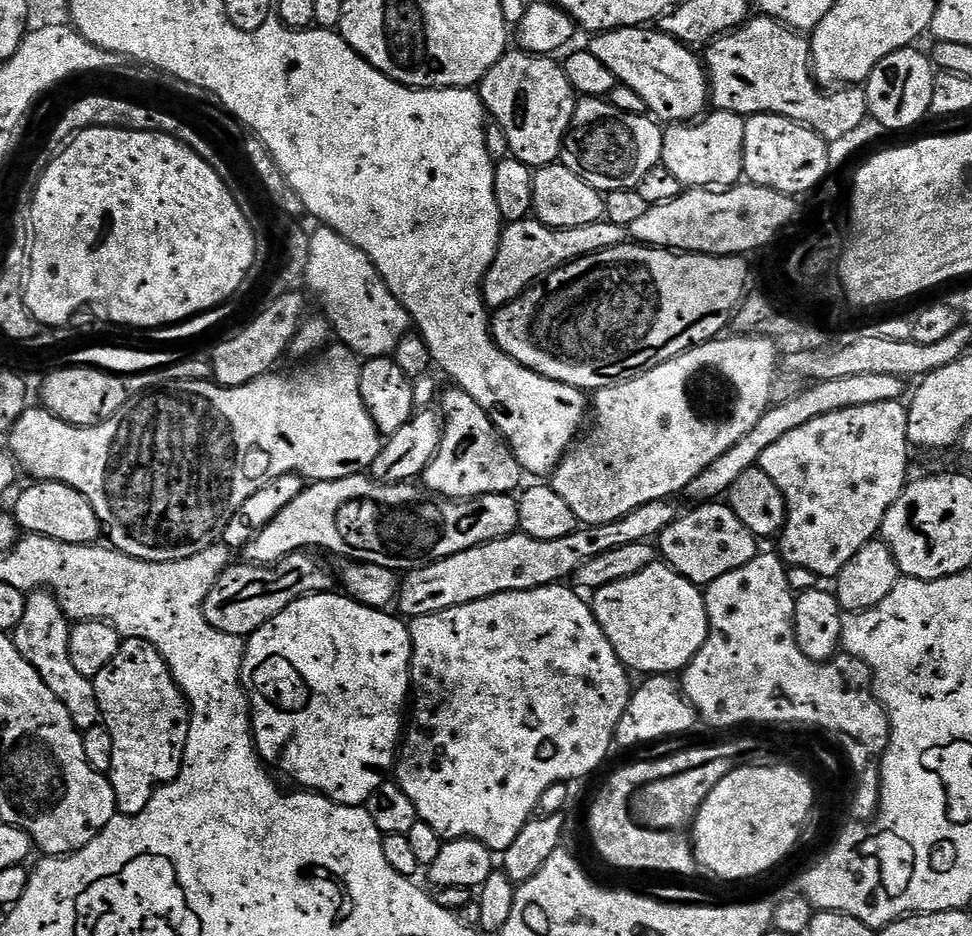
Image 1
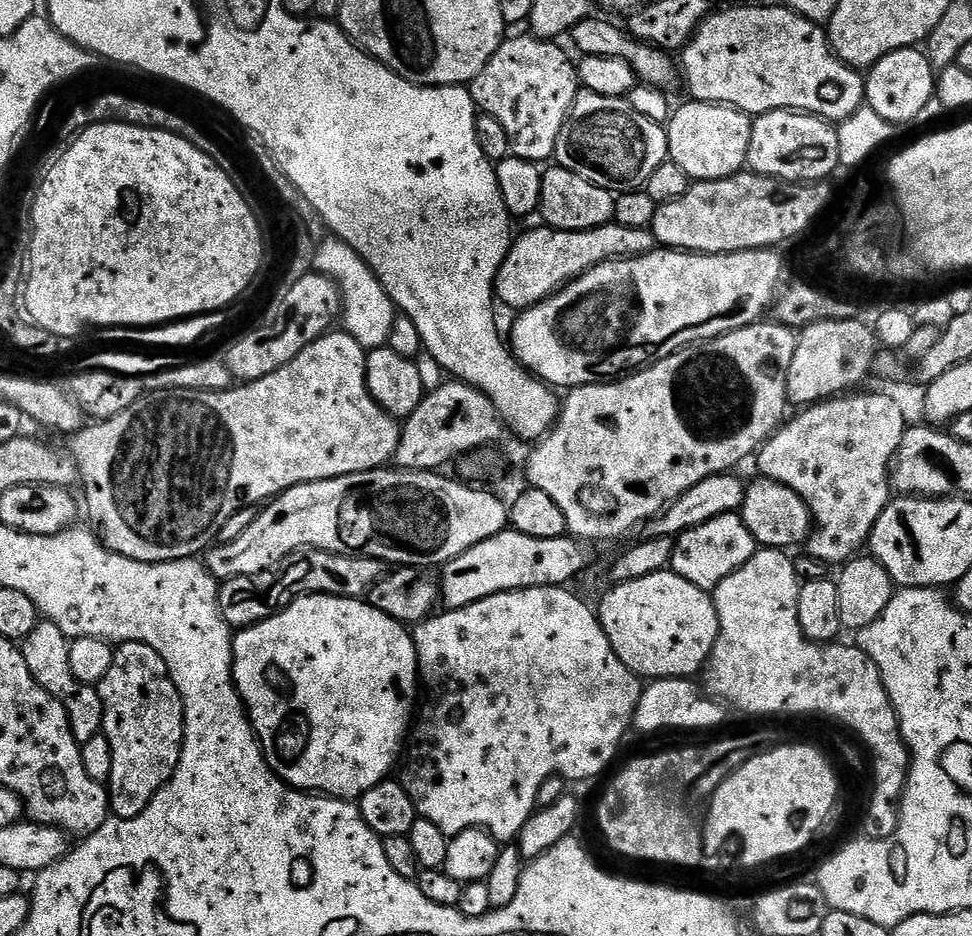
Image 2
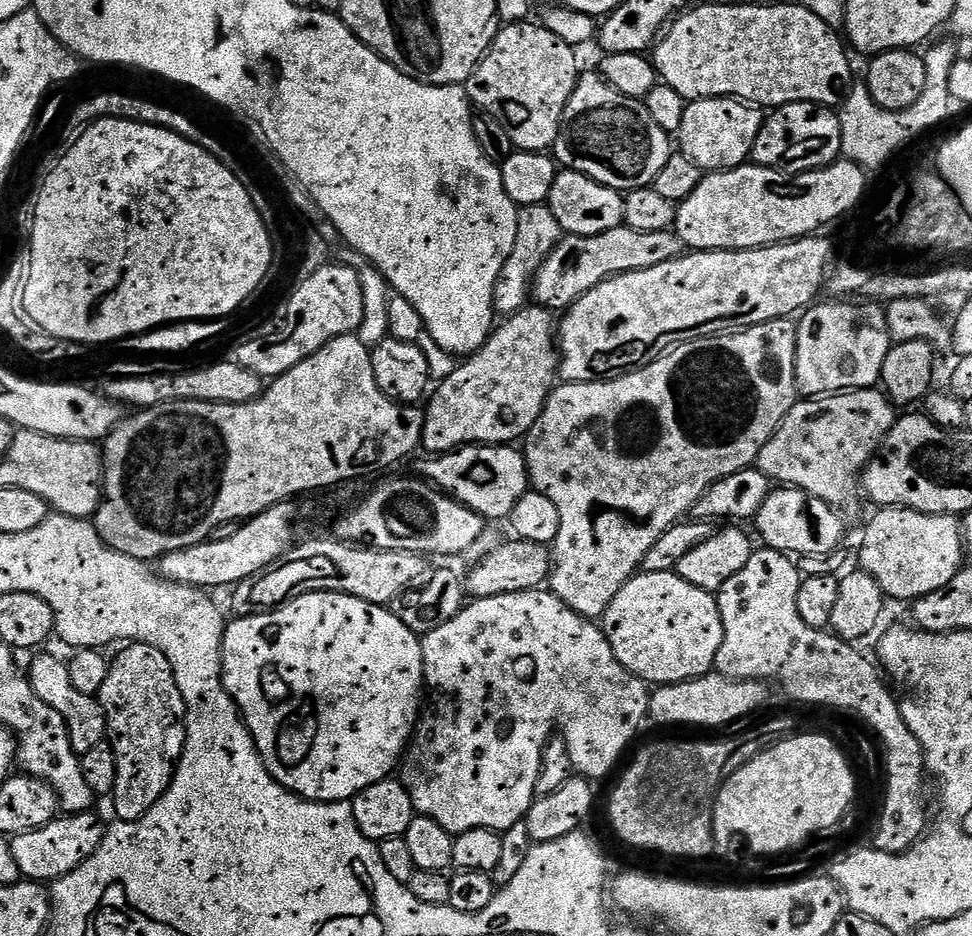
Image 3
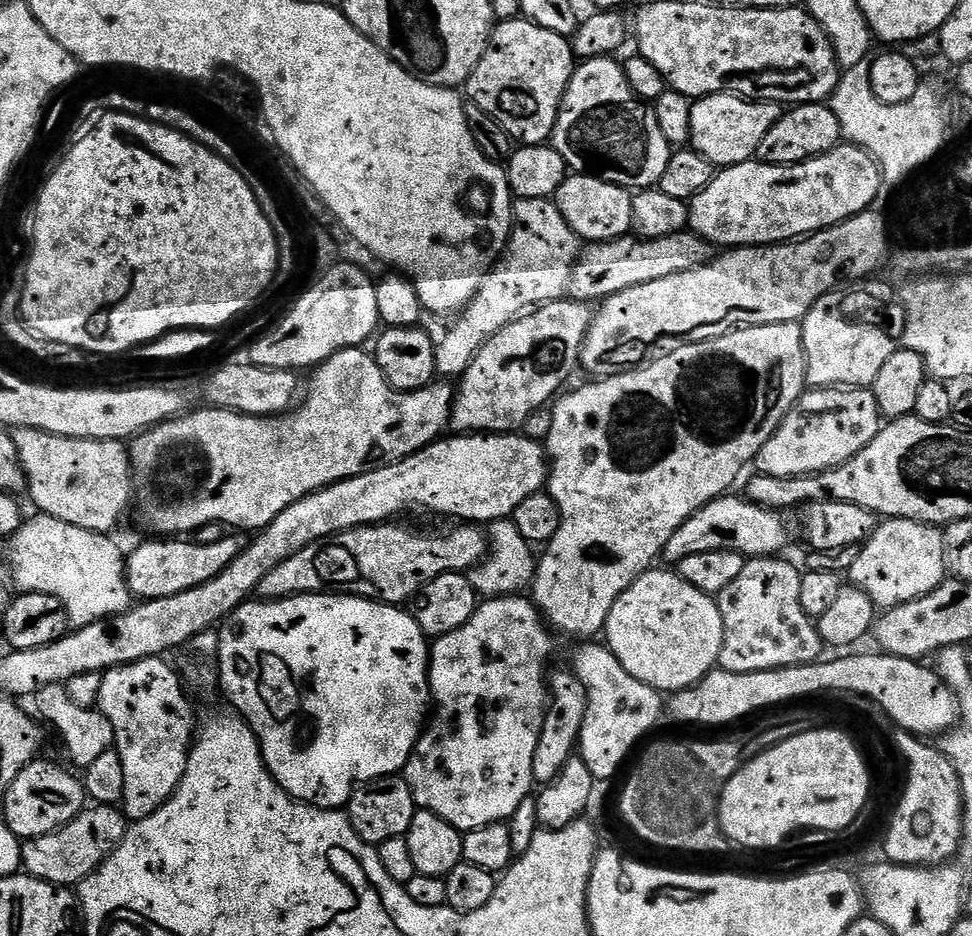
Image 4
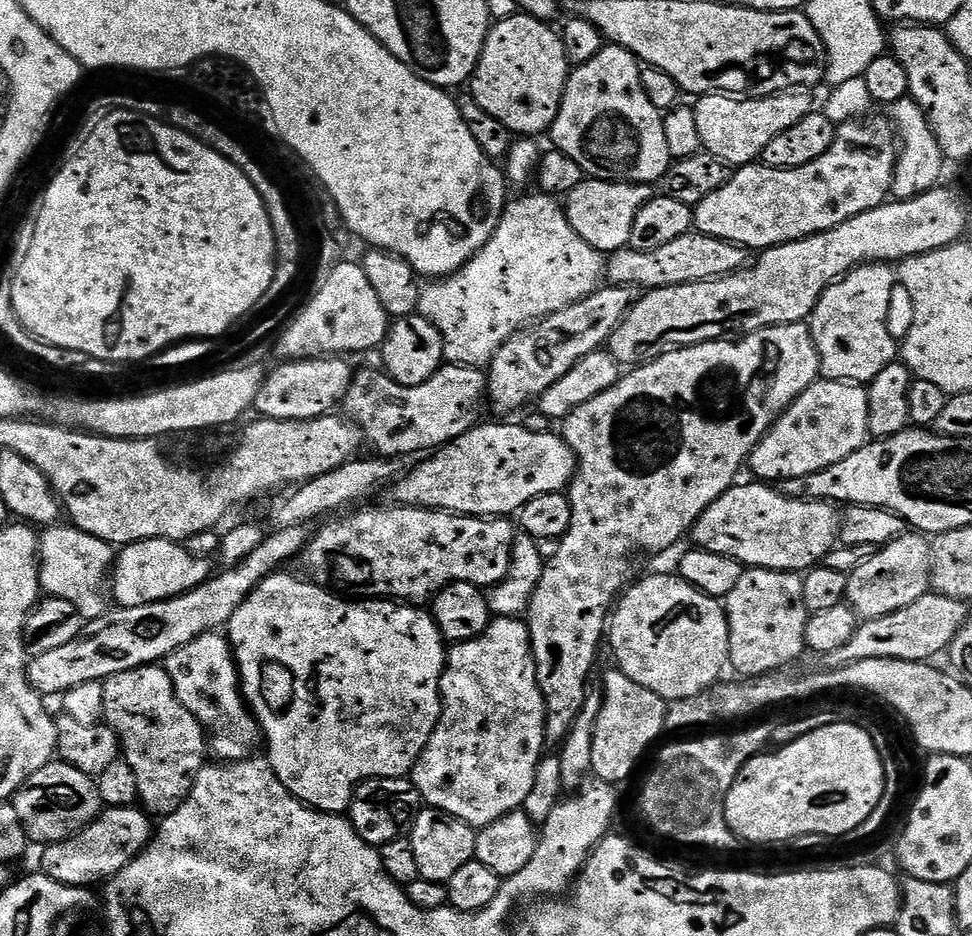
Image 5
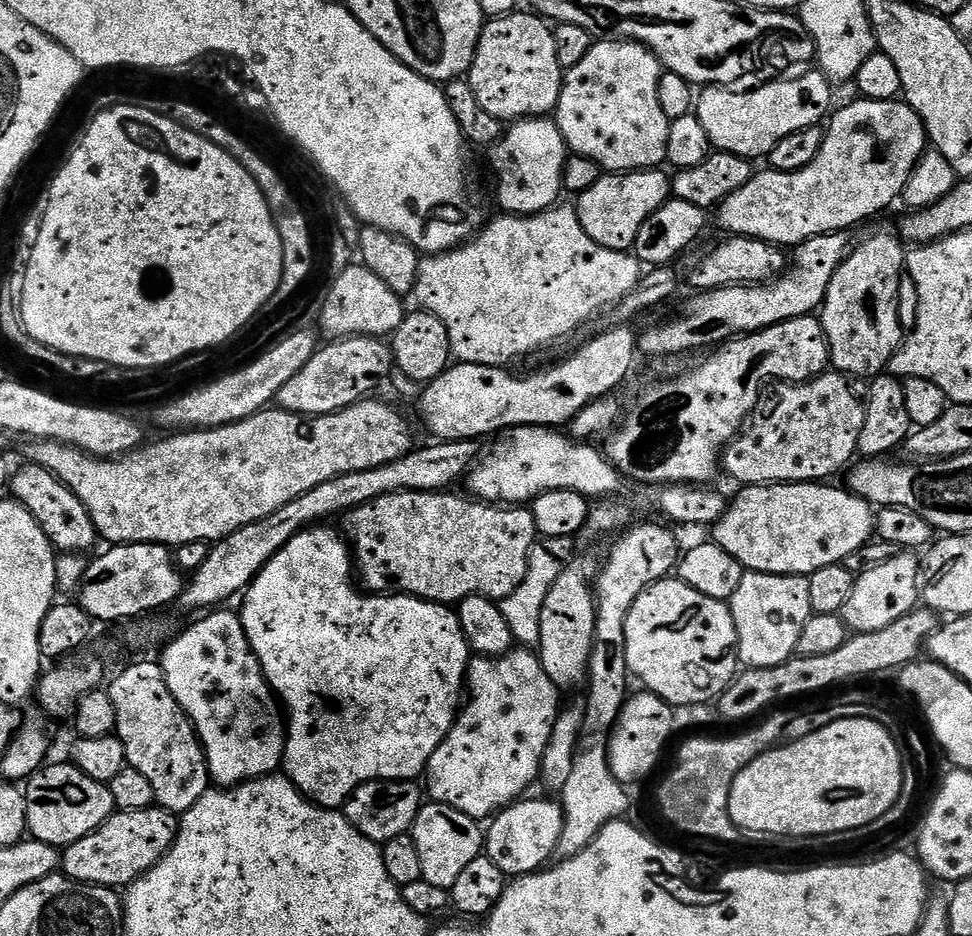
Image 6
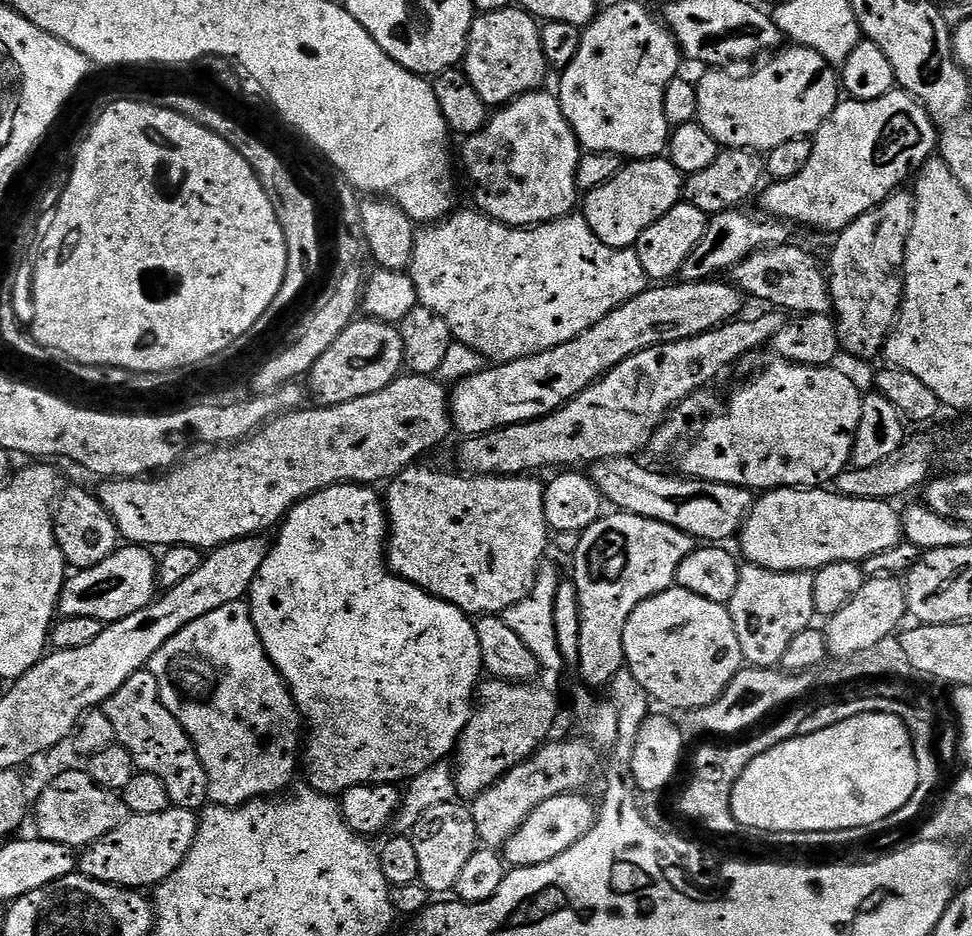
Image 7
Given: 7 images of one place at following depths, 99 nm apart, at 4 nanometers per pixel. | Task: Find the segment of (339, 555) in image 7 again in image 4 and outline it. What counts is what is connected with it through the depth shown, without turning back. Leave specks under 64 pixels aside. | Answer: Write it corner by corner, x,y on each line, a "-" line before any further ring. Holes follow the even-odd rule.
309,594
287,596
285,600
267,602
245,602
232,611
218,628
218,688
233,704
245,724
250,725
256,741
260,744
260,754
269,774
288,792
293,800
302,804
313,804
316,808
340,810
347,805
354,789
383,776
403,773
406,762
420,740
420,733
426,727
426,717
430,712
428,691
428,665
430,663
430,640
414,622
411,611
394,604
381,604
378,600
366,600
362,596
343,594

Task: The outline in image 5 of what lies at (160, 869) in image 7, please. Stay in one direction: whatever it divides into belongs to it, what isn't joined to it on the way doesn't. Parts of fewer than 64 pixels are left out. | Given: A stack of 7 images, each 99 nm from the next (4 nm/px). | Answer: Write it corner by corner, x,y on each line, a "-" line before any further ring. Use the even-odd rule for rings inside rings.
105,807
100,815
70,838
54,842
43,849
40,856
39,871
75,888
92,888
103,885
119,874
132,859
147,848
154,835
154,820
143,807
130,808

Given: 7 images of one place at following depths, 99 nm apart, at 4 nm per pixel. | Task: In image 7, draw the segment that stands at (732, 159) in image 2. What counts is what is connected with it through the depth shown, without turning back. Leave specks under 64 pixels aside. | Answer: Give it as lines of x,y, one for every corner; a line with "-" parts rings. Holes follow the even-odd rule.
788,46
765,60
768,61
749,76
708,70
696,84
696,120
724,148
746,148
766,154
781,142
790,142
790,138
815,137
842,99
841,77
822,54

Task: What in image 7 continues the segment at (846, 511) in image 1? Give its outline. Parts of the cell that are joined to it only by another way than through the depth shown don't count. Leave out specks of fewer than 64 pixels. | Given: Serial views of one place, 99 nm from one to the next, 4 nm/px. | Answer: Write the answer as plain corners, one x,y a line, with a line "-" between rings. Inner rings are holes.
783,358
773,361
765,372
746,381
729,398
724,412
709,415
699,425
696,441
680,456
679,471
683,475
749,490
818,488
831,485
836,475
849,467
858,422
862,422
864,396
859,386
846,373
839,372
836,366
794,364

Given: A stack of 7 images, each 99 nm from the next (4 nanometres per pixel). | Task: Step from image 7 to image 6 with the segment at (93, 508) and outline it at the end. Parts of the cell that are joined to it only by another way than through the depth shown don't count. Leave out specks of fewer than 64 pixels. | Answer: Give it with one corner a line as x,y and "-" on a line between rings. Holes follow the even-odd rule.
31,462
25,463
25,468
20,468
11,473
10,476
10,496
11,499
17,500
26,510
30,510
32,517
42,526
42,530
48,535
48,540
52,543
53,548
60,554
88,554
88,551
95,546
98,541
98,533
86,506
74,493
72,493
53,472
46,470
40,464

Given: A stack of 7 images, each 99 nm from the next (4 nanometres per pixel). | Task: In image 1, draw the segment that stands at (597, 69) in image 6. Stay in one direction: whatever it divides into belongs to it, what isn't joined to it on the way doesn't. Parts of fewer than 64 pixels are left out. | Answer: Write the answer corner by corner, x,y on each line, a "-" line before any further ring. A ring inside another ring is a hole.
604,98
577,99
559,163
602,194
637,188
649,170
660,163
664,128
651,115
622,114

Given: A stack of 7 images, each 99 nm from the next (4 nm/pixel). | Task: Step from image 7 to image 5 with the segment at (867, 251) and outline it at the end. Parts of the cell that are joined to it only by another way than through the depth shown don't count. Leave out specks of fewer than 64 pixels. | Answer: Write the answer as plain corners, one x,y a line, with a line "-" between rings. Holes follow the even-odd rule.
865,262
856,268
854,271
848,273
847,276
843,276
841,280
837,280
836,283
829,286
822,295
820,295
820,301
816,304
815,310
812,311
810,317
810,327
812,329
812,337
814,338
814,346
818,350
818,358
820,359
820,376
825,380
847,380
850,384
859,384
861,386
867,386
871,384
877,374
886,370
888,364
893,363
898,356
898,340
892,337
892,328
888,325
888,315
892,312
892,291
898,288
898,272
891,263
888,262

